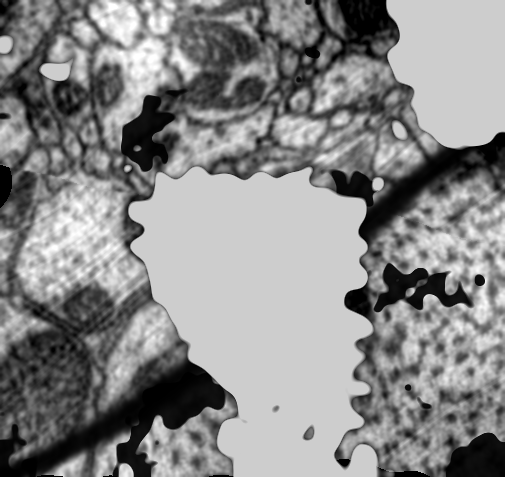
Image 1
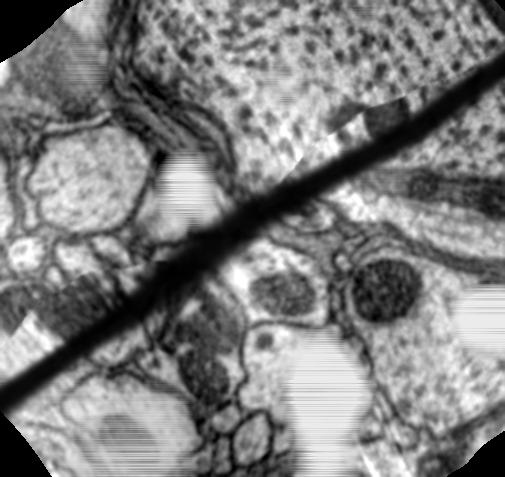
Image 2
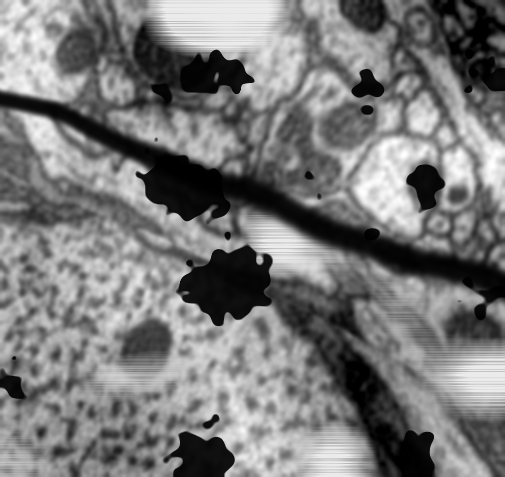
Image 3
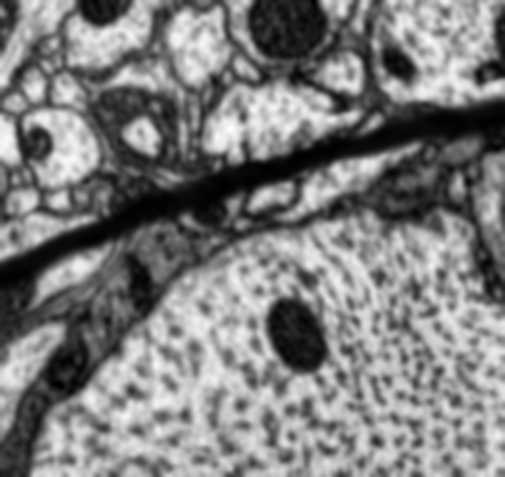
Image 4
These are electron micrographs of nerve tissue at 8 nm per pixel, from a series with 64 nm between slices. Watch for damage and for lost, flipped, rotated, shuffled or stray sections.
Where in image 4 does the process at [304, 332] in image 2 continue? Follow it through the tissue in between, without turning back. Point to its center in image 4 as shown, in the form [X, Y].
[61, 143]

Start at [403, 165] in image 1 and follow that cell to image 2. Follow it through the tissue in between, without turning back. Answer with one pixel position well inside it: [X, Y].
[156, 213]

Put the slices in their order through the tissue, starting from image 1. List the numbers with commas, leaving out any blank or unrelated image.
1, 2, 3, 4

